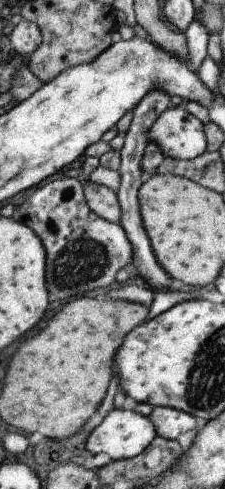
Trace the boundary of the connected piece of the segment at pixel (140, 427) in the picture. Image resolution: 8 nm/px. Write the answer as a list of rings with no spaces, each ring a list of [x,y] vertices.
[[[131,410],[111,411],[84,440],[85,451],[93,456],[105,453],[111,461],[139,455],[155,437],[154,423]]]

